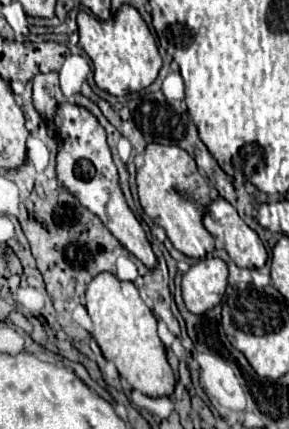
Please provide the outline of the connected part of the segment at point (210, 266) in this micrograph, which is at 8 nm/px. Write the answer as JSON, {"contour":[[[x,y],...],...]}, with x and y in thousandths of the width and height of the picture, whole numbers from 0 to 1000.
{"contour":[[[758,599],[689,604],[633,641],[626,683],[640,716],[696,734],[765,706],[785,669],[785,618]]]}

